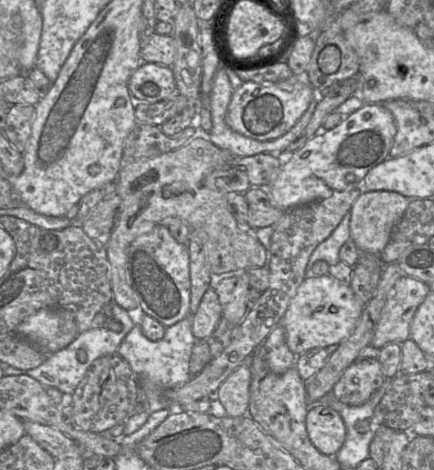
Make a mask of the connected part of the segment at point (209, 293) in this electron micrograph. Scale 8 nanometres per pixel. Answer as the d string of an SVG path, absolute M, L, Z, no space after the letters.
M210 287L202 297L193 315L192 332L196 340L207 340L222 318L222 307L214 287Z

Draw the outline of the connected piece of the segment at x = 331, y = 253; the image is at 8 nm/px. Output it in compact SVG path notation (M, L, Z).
M350 211L344 215L343 219L330 236L315 248L306 266L305 278L316 276L312 273L312 266L317 261L325 261L330 266L337 264L340 261L339 250L349 239L351 239Z

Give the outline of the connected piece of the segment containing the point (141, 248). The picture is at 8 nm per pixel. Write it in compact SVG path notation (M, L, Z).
M158 224L149 233L137 237L130 244L126 277L145 314L165 327L170 327L190 315L189 248L177 242L166 226Z

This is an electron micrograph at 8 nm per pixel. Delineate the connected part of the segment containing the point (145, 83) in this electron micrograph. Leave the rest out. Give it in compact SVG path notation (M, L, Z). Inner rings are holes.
M142 62L129 79L130 95L141 101L155 103L177 92L174 73L169 66Z

